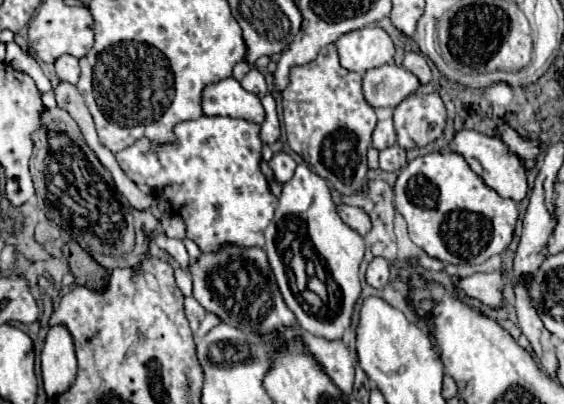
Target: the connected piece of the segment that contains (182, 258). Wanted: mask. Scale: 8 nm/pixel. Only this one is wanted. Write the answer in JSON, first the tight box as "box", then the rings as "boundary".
{"box":[150,232,190,272],"boundary":[[[156,232],[156,234],[150,238],[150,242],[158,244],[162,250],[166,250],[166,252],[180,264],[180,268],[182,268],[184,272],[188,272],[190,256],[188,256],[188,252],[186,252],[182,240],[170,240],[170,238],[166,238],[162,232]]]}

